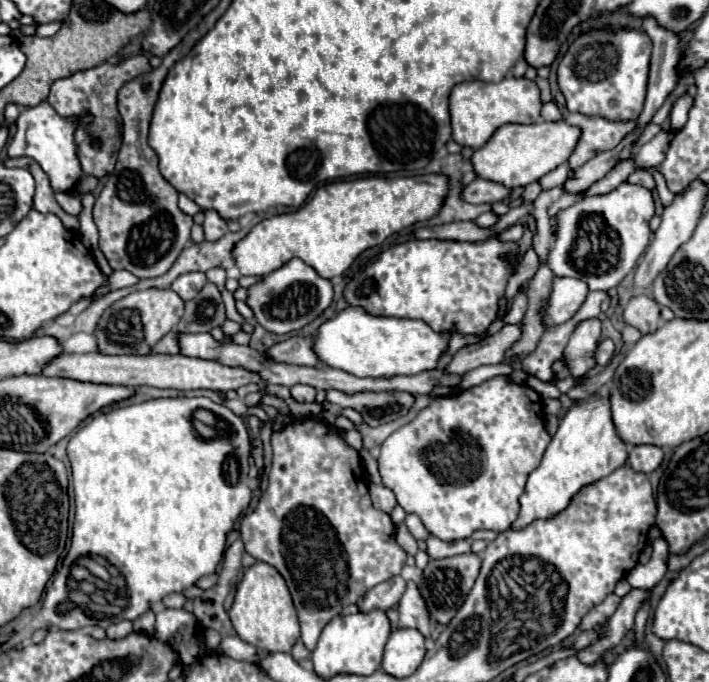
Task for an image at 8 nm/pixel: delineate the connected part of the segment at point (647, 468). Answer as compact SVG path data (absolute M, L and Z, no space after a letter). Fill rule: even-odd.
M636 445L628 455L628 463L634 471L650 473L662 463L662 449L656 445Z

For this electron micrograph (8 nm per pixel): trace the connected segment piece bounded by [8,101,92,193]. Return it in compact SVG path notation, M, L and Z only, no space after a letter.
M42 101L36 107L26 107L22 109L20 117L16 119L18 131L12 137L8 145L8 157L32 157L40 163L40 167L46 171L50 177L52 189L70 193L78 179L84 175L80 161L78 161L78 145L74 141L74 133L80 125L88 125L92 121L92 115L82 115L82 117L62 117L50 107L50 103Z

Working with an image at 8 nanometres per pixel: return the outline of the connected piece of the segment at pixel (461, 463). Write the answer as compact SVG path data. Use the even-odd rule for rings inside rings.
M500 375L460 395L434 399L382 443L378 465L384 485L394 491L406 513L416 513L438 539L456 541L468 539L478 529L506 531L518 519L518 499L528 473L542 461L550 439L544 429L542 397L532 387L516 385ZM466 437L474 445L456 441ZM452 441L458 447L450 451L450 473L432 469L430 457L436 451L430 447Z

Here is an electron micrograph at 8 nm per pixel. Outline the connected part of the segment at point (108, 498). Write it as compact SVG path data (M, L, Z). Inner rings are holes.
M158 397L94 415L76 435L70 437L66 447L76 493L76 519L70 551L64 557L64 565L52 579L62 581L60 585L66 587L70 563L74 563L78 555L104 555L126 579L129 601L124 609L124 619L132 621L148 611L150 605L160 603L168 593L184 591L202 575L214 573L222 561L228 533L234 529L234 523L242 517L252 499L248 479L248 445L246 423L230 409L222 409L204 397ZM198 407L206 407L216 415L222 415L222 419L232 425L234 435L202 439L192 423L182 423L182 419L192 421L192 413Z

